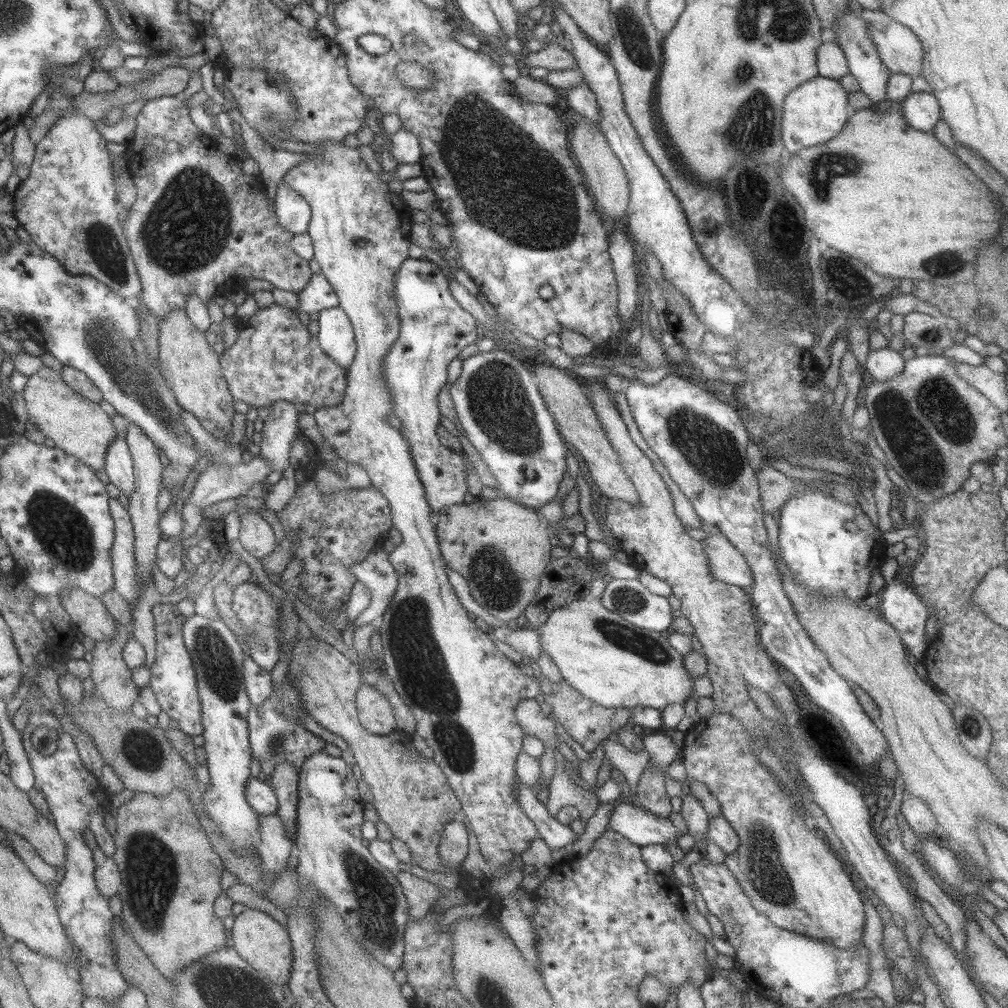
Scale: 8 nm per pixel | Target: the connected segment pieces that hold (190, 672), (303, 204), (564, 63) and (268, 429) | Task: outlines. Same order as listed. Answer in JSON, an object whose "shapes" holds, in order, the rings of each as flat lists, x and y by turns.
{"shapes":[[[172,603,154,604,152,614,157,645,155,662,151,666,152,680,148,686,156,695,161,711,170,716,172,721,177,721,178,729,191,737,198,736,204,731,202,705,200,705,200,697,198,697,198,682,196,682,194,665,181,631,186,617,178,611,176,604]],[[284,181,278,182,276,188,274,206,278,223,292,234,308,233,310,219,312,219,309,202]],[[556,42,546,45,537,52,524,52,520,64,521,66,529,66,529,72,533,68,547,68,548,70,577,68,574,55]],[[274,401,269,407,269,417,264,421,259,457,271,466,272,471,289,466,290,448,298,432,299,412,294,403]]]}

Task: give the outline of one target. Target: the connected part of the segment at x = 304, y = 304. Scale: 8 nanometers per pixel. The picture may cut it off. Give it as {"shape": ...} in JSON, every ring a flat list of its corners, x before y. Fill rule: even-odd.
{"shape":[[320,273,313,274,308,284,297,292,299,303,294,308,298,313,307,312,308,314,325,308,339,306,339,300,335,296,332,285]]}

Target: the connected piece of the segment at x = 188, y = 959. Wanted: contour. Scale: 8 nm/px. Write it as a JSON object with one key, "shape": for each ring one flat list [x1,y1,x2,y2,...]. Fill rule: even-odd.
{"shape":[[175,788,168,796,135,793,130,801,119,807,117,826,113,836,116,852,112,858,122,877,118,892,123,906,120,920,128,924,135,941,154,967,174,982,175,974,181,968,210,956,215,948,226,944,228,936,223,919,216,916,214,910,215,900,224,892,220,887,223,860,212,848,201,820,194,813,187,791,181,788]]}

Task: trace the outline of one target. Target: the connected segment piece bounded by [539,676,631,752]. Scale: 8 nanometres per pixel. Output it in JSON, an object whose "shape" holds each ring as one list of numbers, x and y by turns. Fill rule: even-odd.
{"shape":[[542,676,540,700,553,719,566,729,566,733,578,742,586,751,593,752,602,741,610,738,619,729,628,726,631,710,628,708,605,708,592,700,585,698,578,690,571,688,563,681,560,684,552,683]]}

